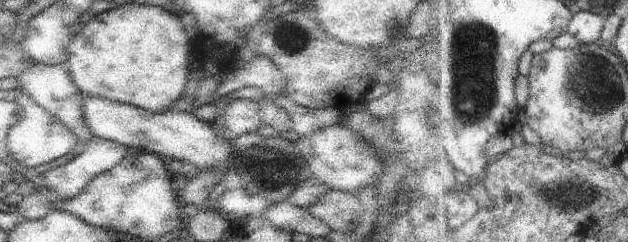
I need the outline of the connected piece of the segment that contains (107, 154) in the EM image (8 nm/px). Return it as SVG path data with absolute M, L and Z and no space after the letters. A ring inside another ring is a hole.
M92 135L81 155L61 167L47 171L43 183L59 197L73 199L85 191L94 177L121 163L126 155L125 145Z

